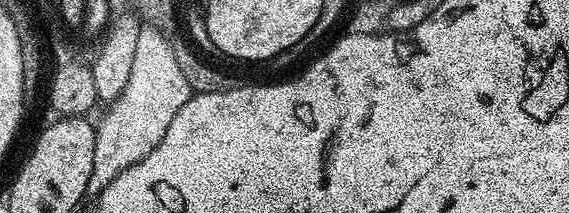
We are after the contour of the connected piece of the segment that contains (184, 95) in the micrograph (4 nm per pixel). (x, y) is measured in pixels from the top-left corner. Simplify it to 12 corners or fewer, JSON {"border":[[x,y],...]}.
{"border":[[139,29],[97,120],[88,193],[141,162],[193,95],[172,41]]}

